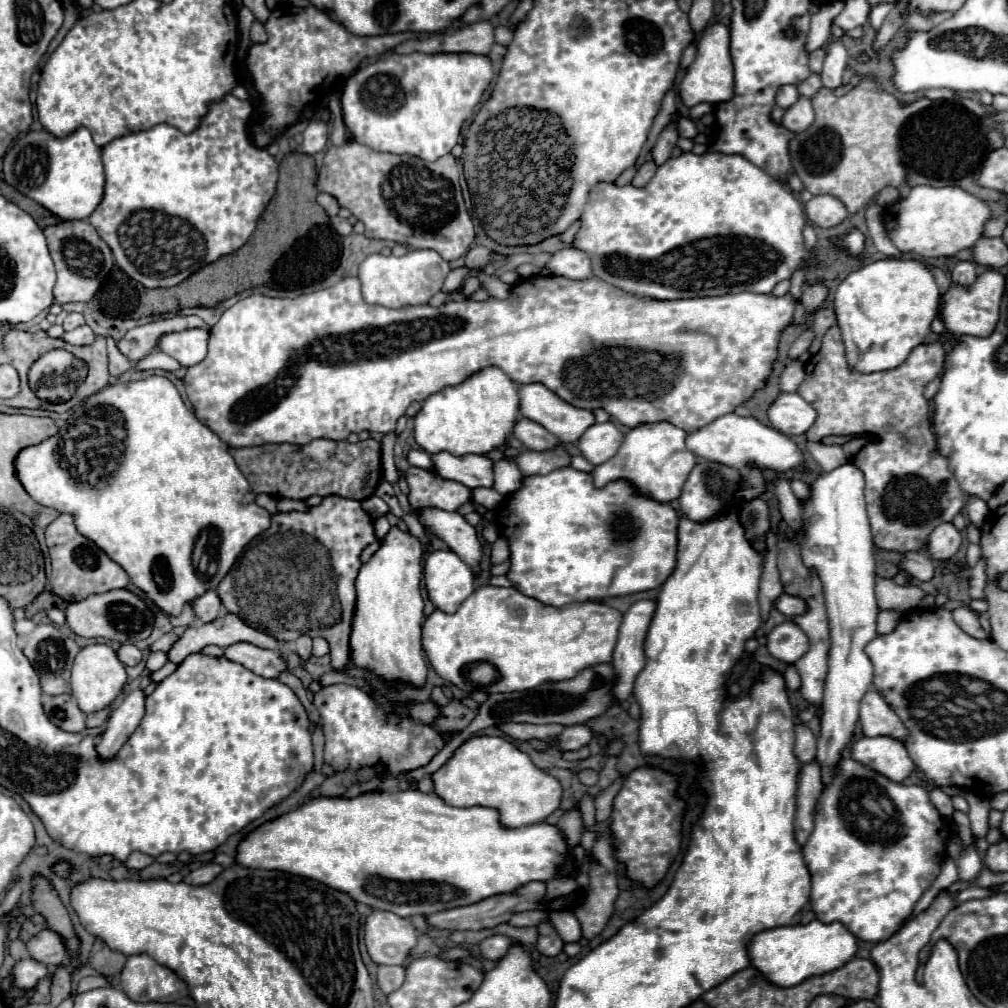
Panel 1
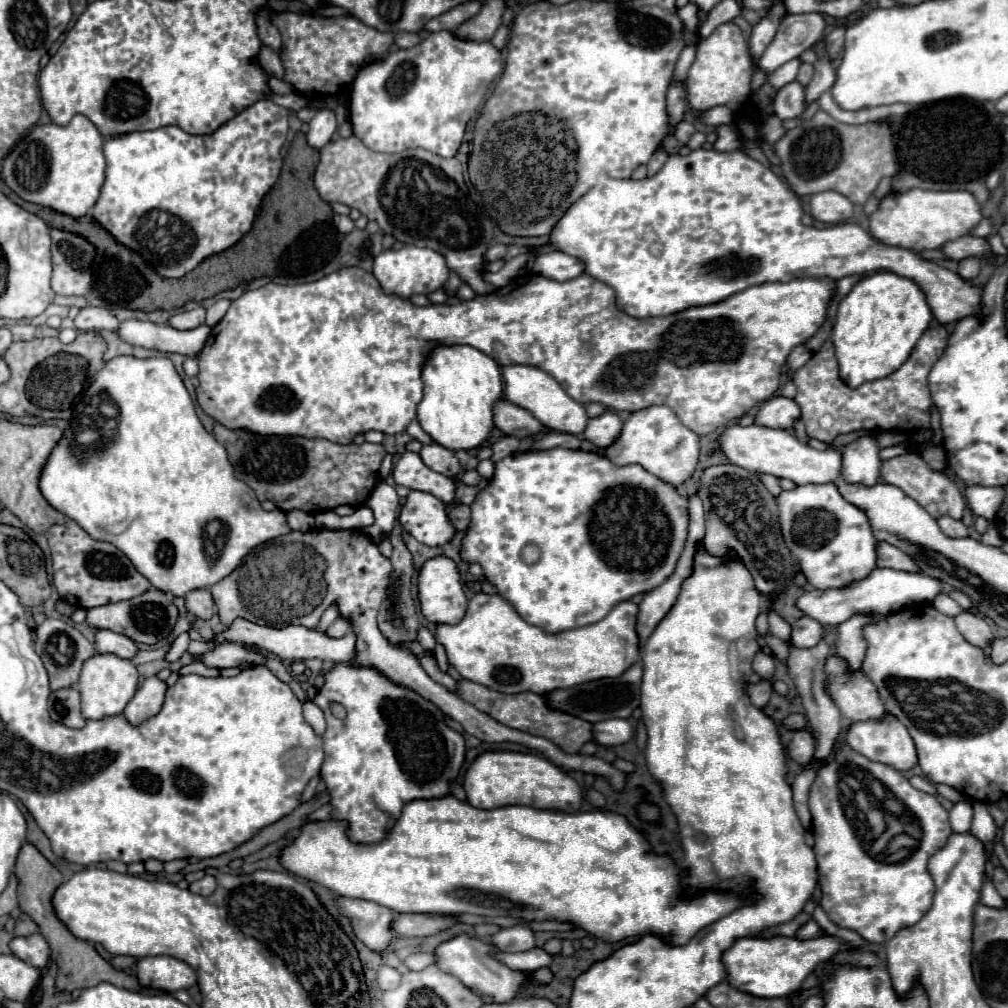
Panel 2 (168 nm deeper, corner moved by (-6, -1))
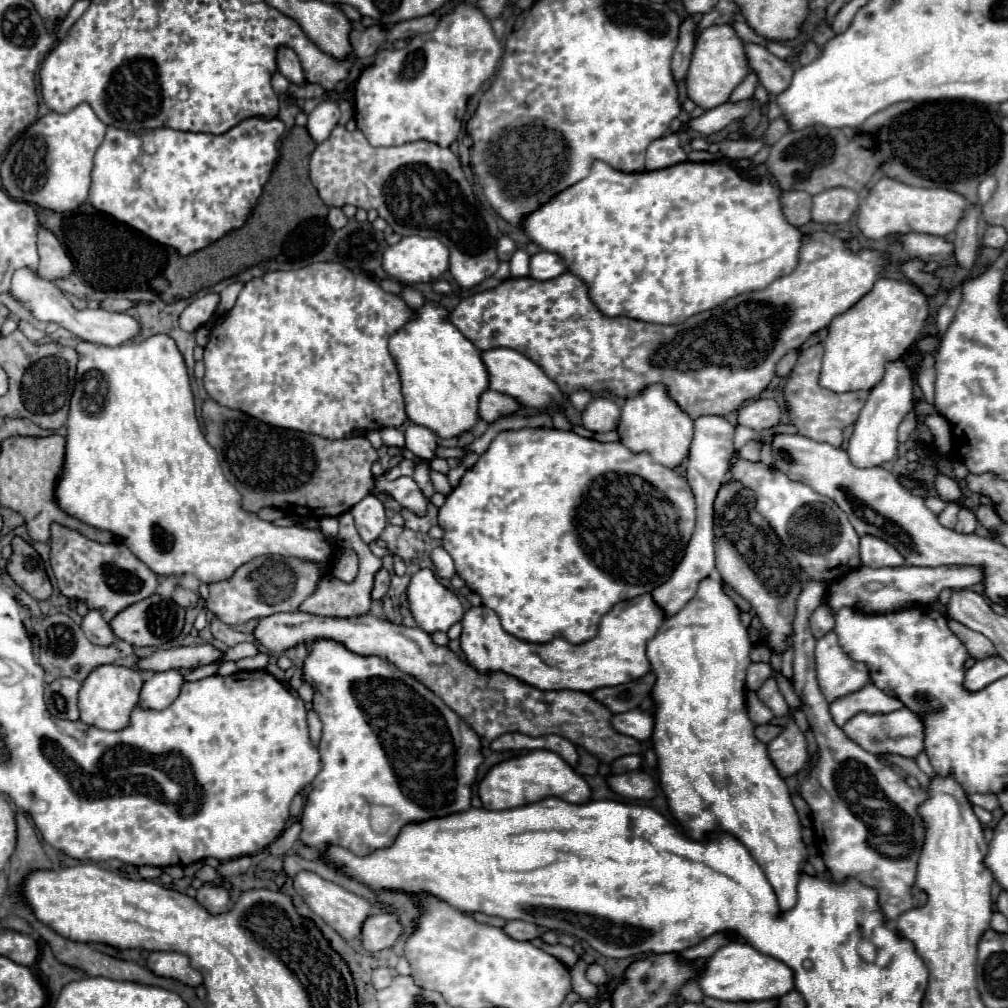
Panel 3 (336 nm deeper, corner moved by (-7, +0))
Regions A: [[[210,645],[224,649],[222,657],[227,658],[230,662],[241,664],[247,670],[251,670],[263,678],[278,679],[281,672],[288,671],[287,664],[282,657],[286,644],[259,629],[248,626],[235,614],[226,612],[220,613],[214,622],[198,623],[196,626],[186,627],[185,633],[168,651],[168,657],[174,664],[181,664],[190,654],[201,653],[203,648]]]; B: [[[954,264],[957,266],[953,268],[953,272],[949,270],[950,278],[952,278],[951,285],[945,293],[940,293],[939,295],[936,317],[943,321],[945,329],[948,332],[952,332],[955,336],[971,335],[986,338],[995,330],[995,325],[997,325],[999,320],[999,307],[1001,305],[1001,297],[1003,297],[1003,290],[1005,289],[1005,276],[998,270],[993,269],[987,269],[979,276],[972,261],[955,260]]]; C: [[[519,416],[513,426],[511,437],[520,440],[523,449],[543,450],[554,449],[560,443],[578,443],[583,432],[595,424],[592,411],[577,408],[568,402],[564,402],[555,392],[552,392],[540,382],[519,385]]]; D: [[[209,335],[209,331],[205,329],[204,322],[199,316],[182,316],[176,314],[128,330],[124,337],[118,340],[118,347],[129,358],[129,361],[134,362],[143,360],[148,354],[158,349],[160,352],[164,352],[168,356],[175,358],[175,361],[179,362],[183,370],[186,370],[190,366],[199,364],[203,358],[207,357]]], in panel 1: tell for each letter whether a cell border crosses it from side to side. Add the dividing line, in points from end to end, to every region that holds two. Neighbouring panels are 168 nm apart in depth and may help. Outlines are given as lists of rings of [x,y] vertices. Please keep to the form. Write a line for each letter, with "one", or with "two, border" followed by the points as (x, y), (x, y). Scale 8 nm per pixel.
A: two, border (224, 649), (236, 641), (248, 641), (260, 647), (277, 649), (282, 652)
B: two, border (978, 275), (969, 285), (961, 285), (952, 281)
C: two, border (519, 416), (537, 421), (548, 429), (560, 442)
D: two, border (203, 327), (190, 327), (180, 331), (165, 333), (156, 342), (156, 348)

